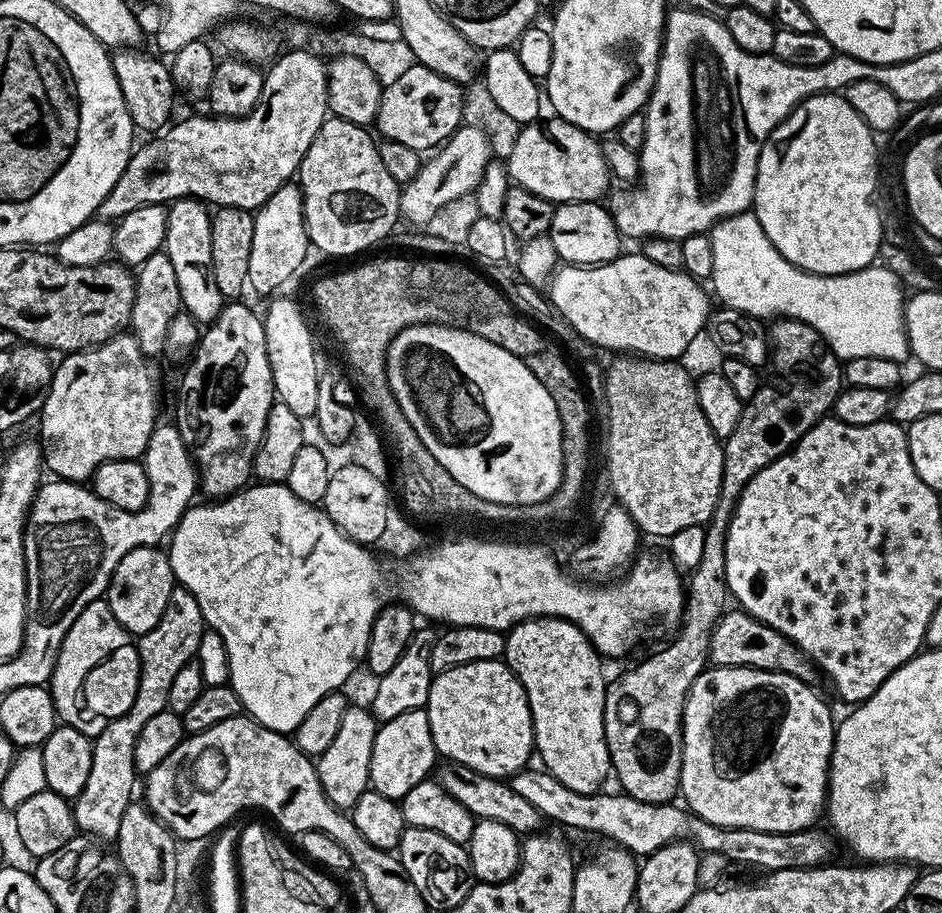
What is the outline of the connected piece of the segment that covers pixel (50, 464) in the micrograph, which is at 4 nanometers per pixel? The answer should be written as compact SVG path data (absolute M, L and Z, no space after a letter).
M119 334L112 336L104 344L82 349L80 352L70 352L63 357L64 360L55 365L50 390L46 394L46 402L40 407L38 421L40 420L40 436L38 443L42 453L42 464L45 469L52 471L53 477L61 480L74 480L77 482L91 481L92 476L100 467L111 460L140 460L144 455L146 446L150 442L150 434L158 423L156 411L160 408L160 384L156 381L156 372L152 369L153 361L144 355L144 351L138 346L135 336L131 334Z

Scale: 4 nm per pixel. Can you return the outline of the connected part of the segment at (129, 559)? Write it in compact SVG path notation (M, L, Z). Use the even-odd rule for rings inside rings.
M163 547L135 548L118 562L112 571L112 579L108 581L106 599L110 610L114 610L114 618L122 622L122 626L130 634L144 636L162 618L162 610L166 610L166 602L170 598L170 590L176 584L176 576L168 561L168 553Z

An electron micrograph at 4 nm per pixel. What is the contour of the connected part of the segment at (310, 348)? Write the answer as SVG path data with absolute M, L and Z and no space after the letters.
M273 299L268 313L263 313L266 334L266 354L270 358L272 387L279 403L290 406L294 414L302 418L315 417L318 406L318 382L321 369L316 369L316 348L312 345L312 332L300 313L300 308L292 300Z

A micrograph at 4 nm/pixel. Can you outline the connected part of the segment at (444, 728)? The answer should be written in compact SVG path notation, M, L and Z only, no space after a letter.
M503 659L470 662L466 666L454 666L445 672L435 673L426 707L434 746L445 761L461 764L478 774L510 778L531 761L528 759L533 759L532 715L526 690Z

